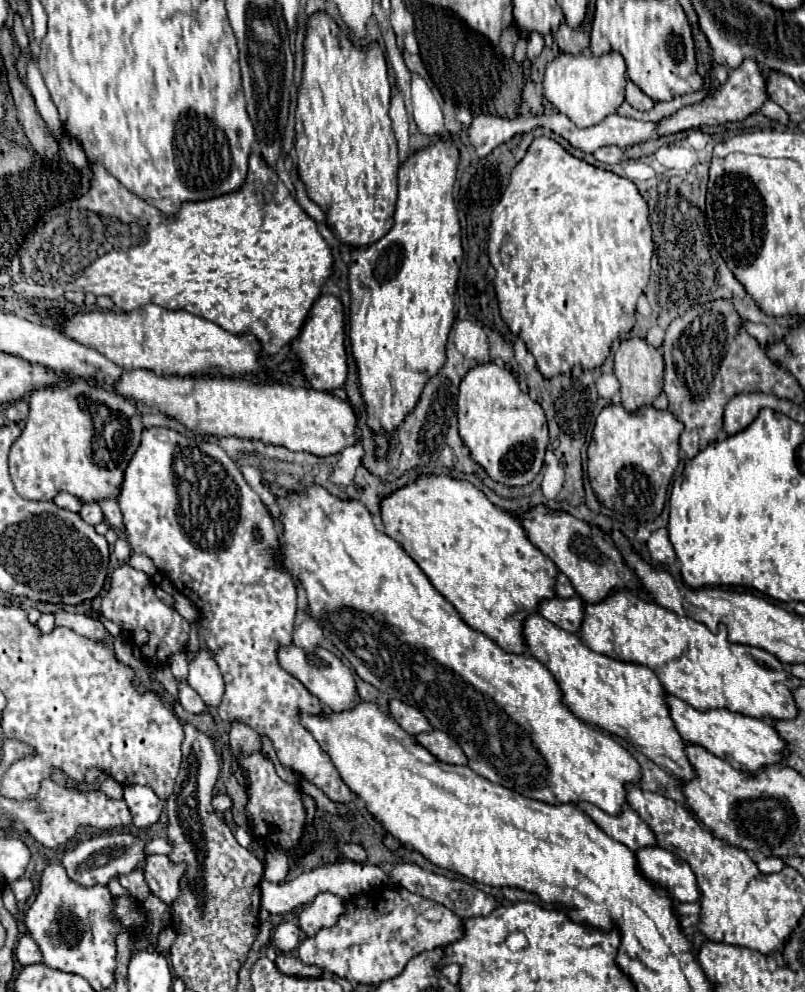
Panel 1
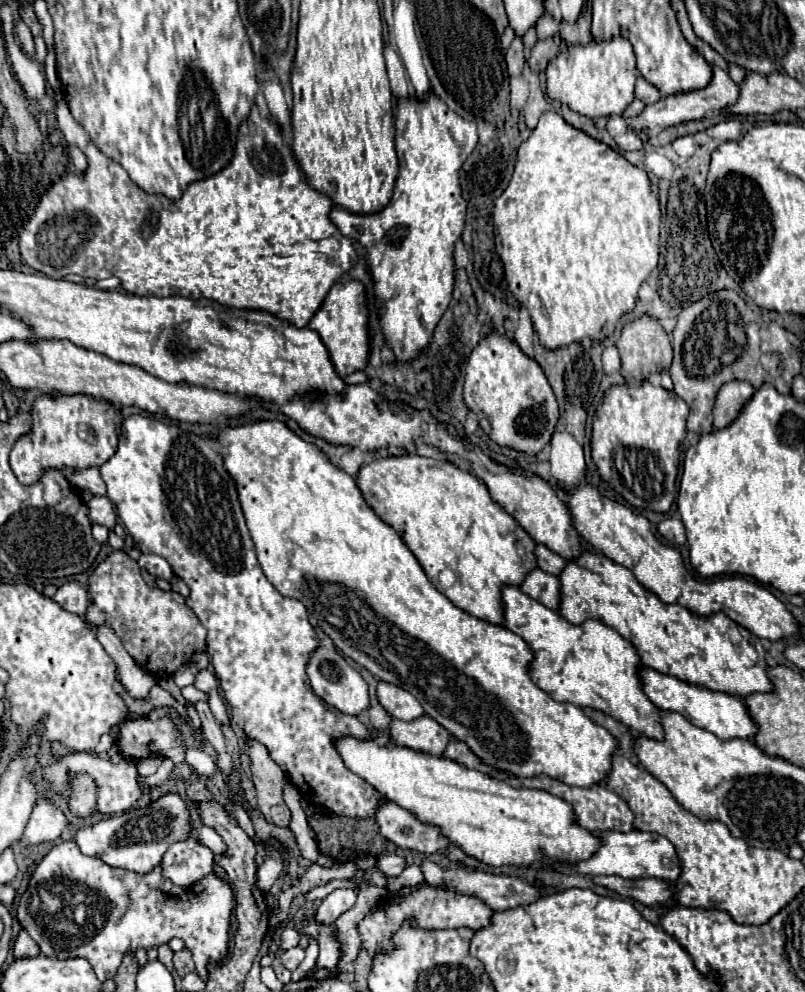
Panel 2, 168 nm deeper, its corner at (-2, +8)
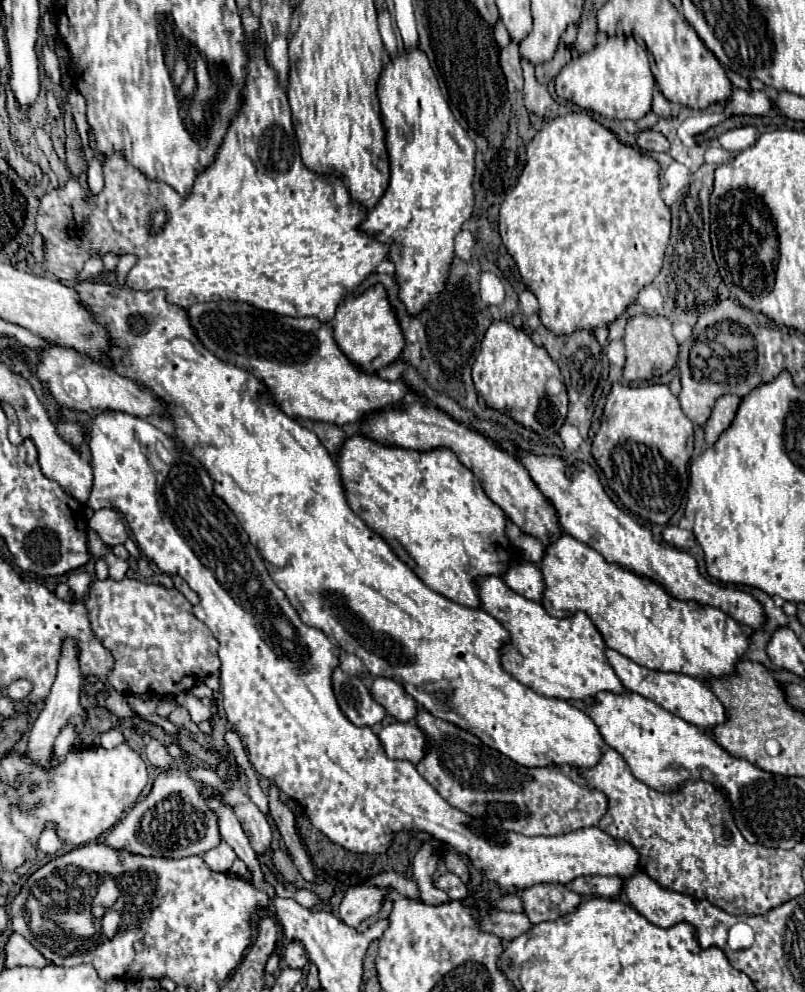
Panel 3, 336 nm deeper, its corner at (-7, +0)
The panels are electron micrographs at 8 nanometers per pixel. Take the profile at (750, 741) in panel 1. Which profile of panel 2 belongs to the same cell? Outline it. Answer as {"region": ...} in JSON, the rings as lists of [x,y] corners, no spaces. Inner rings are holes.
{"region":[[[642,668],[640,678],[642,678],[644,694],[660,710],[678,712],[686,720],[690,720],[698,728],[704,728],[704,730],[712,732],[720,740],[734,740],[734,738],[738,738],[738,740],[754,740],[754,736],[758,732],[758,726],[752,720],[752,716],[748,714],[748,708],[746,708],[742,698],[732,696],[732,694],[724,694],[724,692],[712,692],[712,690],[706,690],[702,686],[692,686],[692,684],[686,684],[686,682],[674,678],[674,676],[660,674],[660,672],[652,670],[652,668]]]}

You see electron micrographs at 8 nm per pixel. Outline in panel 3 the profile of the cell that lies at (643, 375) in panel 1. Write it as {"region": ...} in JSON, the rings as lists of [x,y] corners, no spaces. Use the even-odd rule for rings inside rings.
{"region":[[[637,314],[627,320],[625,328],[625,350],[627,350],[627,362],[623,368],[625,380],[653,380],[663,374],[667,374],[675,362],[677,362],[677,340],[671,332],[671,322],[665,316],[647,316]]]}

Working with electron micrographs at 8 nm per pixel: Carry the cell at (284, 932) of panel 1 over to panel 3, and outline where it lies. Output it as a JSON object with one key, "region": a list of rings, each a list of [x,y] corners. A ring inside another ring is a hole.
{"region":[[[291,942],[291,944],[287,944],[285,950],[283,950],[283,954],[281,954],[281,958],[283,958],[283,962],[285,962],[289,968],[295,968],[295,970],[305,968],[305,964],[309,962],[309,960],[307,960],[307,952],[305,952],[305,948],[303,948],[301,942]]]}

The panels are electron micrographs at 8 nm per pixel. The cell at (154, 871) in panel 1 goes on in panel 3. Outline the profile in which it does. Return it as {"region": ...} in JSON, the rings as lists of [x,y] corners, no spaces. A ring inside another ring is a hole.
{"region":[[[221,842],[217,848],[213,848],[213,852],[205,852],[203,854],[203,860],[215,872],[229,872],[229,868],[231,868],[235,858],[237,858],[237,854],[233,852],[233,848],[227,842]]]}

